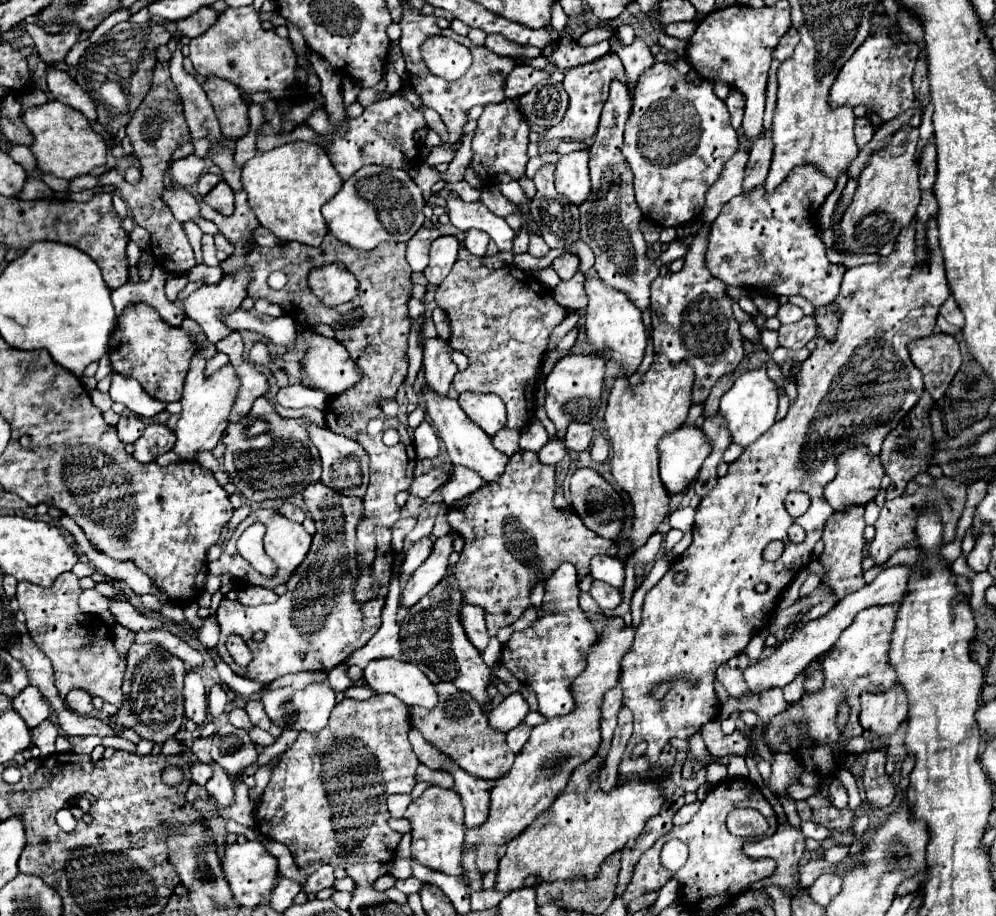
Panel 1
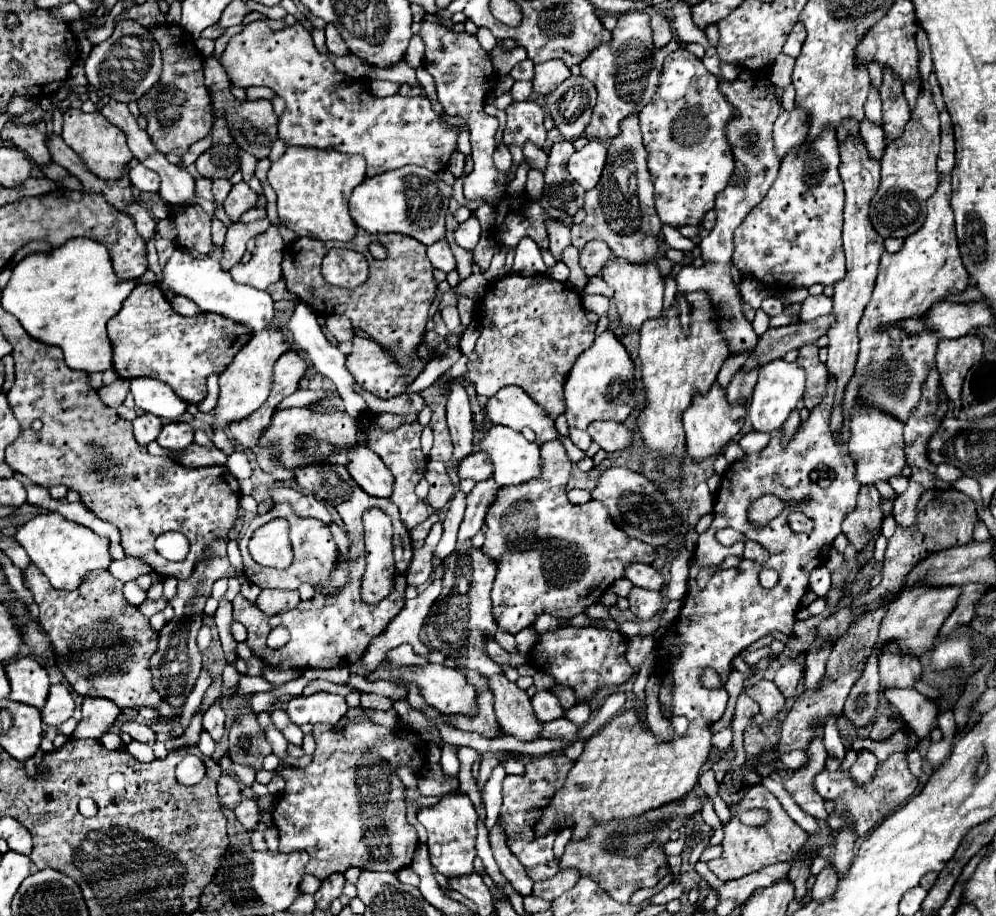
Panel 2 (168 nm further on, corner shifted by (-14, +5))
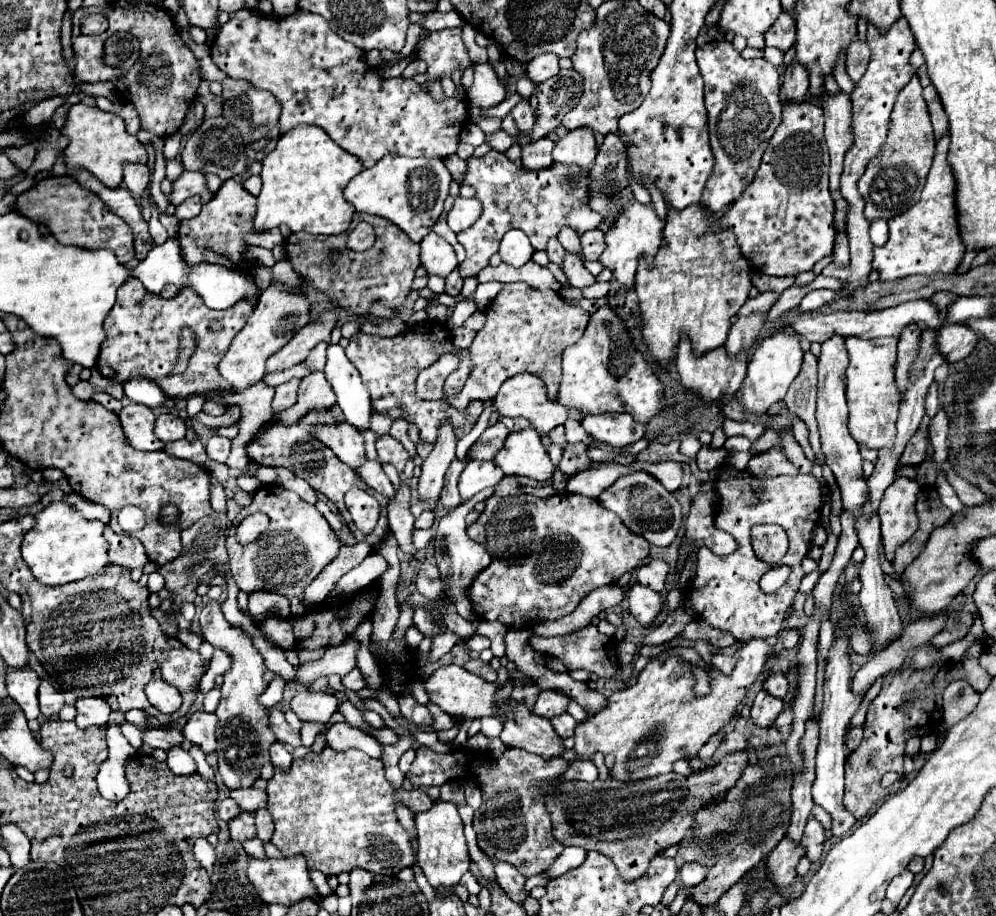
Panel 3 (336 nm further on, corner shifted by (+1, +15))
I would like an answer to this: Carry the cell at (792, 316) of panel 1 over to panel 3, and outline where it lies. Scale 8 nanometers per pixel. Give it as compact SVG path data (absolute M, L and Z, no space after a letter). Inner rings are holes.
M820 289L820 291L812 291L808 293L802 303L798 305L800 311L814 311L814 309L820 309L832 301L838 299L838 293L836 291L830 291L830 289Z

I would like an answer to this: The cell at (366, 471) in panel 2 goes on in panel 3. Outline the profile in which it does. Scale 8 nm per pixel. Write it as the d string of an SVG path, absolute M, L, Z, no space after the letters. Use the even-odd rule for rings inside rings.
M366 461L366 463L358 469L358 475L360 475L374 491L378 491L380 495L384 495L388 501L396 495L394 485L392 485L390 479L386 477L386 473L382 471L382 465L380 465L378 461Z

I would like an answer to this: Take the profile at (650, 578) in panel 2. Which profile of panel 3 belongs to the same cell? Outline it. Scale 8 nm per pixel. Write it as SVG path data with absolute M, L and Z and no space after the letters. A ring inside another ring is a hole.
M650 559L644 563L644 567L638 569L636 579L640 585L646 585L654 591L662 591L666 587L666 575L668 575L670 567L664 559Z

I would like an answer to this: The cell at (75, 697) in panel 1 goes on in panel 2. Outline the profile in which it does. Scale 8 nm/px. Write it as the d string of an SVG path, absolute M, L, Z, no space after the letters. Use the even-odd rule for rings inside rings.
M85 697L81 707L81 721L77 729L71 733L71 739L97 739L101 737L117 719L121 709L109 699Z

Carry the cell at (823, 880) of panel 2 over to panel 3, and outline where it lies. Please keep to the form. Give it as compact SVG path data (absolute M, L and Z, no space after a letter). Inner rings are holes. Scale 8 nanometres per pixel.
M810 813L808 817L808 825L804 829L804 841L802 845L806 847L806 857L816 863L820 861L820 853L822 853L822 845L824 845L824 827L822 823L814 817L814 813Z

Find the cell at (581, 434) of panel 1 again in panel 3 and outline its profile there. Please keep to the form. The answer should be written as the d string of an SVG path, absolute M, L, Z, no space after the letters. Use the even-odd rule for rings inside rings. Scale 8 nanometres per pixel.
M602 413L588 415L582 421L582 427L596 439L614 447L624 447L636 443L644 437L644 425L634 421L628 413Z

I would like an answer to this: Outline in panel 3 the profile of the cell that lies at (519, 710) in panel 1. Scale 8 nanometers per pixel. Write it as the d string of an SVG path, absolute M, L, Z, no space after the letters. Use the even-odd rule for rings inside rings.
M542 691L540 697L536 699L534 713L544 717L544 719L552 719L552 717L558 717L560 713L566 713L568 703L570 703L570 699L566 695L562 695L562 693Z

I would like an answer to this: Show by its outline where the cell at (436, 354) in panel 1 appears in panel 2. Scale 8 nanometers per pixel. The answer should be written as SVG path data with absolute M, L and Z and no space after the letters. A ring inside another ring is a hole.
M463 377L455 379L449 387L449 399L447 399L447 427L453 439L453 457L451 463L459 463L463 457L467 457L473 451L473 413L469 395L463 385Z

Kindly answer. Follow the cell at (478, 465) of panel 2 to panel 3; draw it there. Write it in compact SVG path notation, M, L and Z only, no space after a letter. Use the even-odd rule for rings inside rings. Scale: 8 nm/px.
M496 423L492 427L488 427L482 437L472 445L470 449L470 459L478 459L478 461L488 461L494 459L496 453L504 447L504 441L508 437L508 429L504 427L504 423Z

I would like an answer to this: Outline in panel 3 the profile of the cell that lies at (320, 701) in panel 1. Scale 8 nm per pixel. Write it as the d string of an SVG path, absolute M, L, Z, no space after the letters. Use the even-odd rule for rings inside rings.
M300 691L300 693L292 699L290 709L298 715L300 721L328 723L330 717L336 713L338 703L336 703L336 697L330 695L330 693Z

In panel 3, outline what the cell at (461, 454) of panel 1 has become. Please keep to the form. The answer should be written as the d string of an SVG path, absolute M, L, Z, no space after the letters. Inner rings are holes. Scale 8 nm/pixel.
M534 429L510 433L504 449L494 457L494 461L506 475L530 477L536 481L550 481L556 471Z

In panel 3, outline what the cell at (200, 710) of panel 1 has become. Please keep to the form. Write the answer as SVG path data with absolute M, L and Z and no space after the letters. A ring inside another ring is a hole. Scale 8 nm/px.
M196 711L190 715L182 733L192 745L198 745L206 755L210 755L216 751L216 735L214 735L216 723L218 719L214 713Z

